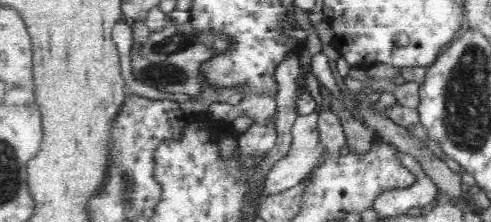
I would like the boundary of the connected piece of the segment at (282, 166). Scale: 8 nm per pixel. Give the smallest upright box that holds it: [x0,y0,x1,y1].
[264,111,327,196]

